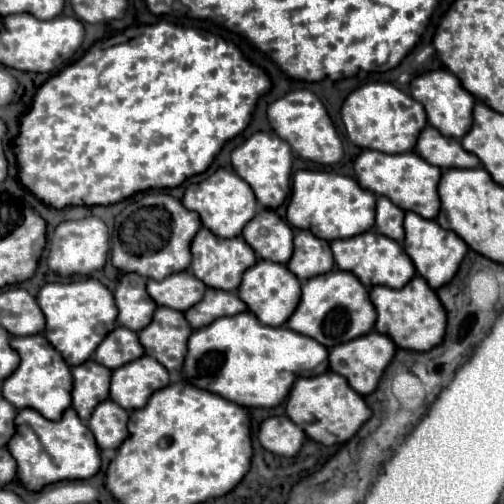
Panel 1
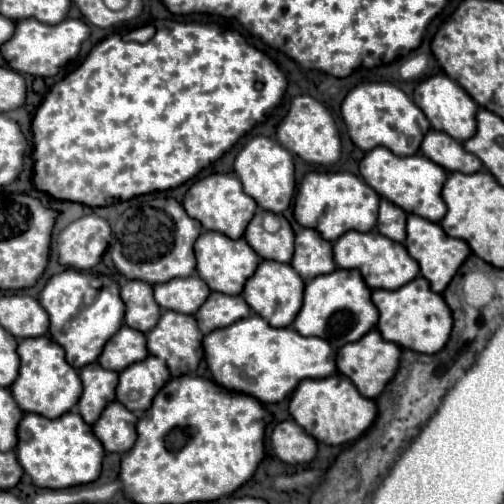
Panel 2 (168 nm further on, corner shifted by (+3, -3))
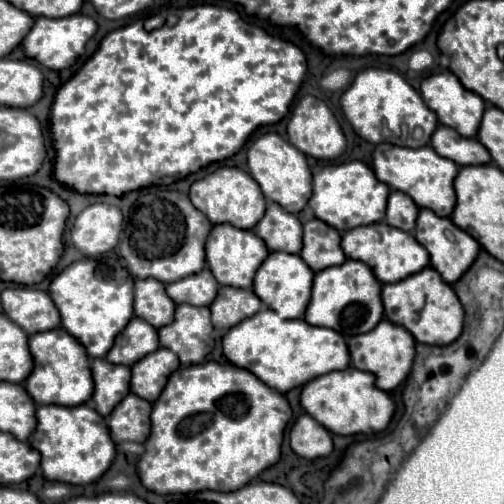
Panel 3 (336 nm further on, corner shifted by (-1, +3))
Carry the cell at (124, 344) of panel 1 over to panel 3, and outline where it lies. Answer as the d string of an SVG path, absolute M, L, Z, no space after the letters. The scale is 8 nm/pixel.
M131 318L131 322L125 326L123 332L115 338L113 348L107 352L107 360L111 364L123 364L133 366L143 356L155 352L159 348L159 336L157 328L147 324L145 320Z

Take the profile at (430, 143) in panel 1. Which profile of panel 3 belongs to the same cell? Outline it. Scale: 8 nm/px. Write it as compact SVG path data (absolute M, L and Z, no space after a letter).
M437 126L431 136L431 146L439 152L439 156L449 158L459 166L491 162L491 154L487 152L487 148L483 148L479 140L459 136L453 128L447 126Z

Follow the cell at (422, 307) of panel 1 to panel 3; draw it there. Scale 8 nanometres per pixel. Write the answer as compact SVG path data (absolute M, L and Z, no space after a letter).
M423 268L417 274L407 276L401 282L385 284L381 290L385 318L397 326L403 326L417 342L431 346L447 346L455 342L463 330L463 306L453 288L445 284L433 268Z

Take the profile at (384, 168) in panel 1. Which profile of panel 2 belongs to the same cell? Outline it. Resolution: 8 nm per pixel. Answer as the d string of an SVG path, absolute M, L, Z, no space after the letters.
M373 148L371 152L365 154L365 158L359 164L359 172L365 178L365 182L381 196L387 198L389 202L395 202L399 208L403 208L409 214L423 216L431 222L441 222L447 206L441 198L443 184L447 180L447 172L441 166L435 166L427 156L423 154L413 154L407 158L399 158L387 148Z

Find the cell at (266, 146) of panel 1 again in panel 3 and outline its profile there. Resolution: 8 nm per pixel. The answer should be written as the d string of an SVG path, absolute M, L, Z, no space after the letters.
M267 132L259 136L247 152L247 166L251 176L259 184L261 192L265 194L265 198L277 202L283 210L291 214L297 214L305 208L307 200L311 198L311 172L305 156L283 136L275 132Z

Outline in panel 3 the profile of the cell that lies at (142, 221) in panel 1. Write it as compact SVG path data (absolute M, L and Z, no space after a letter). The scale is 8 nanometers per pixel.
M157 190L141 194L123 228L119 252L135 278L155 278L169 284L195 274L205 266L205 240L211 228L213 224L207 216L203 216L183 192Z

